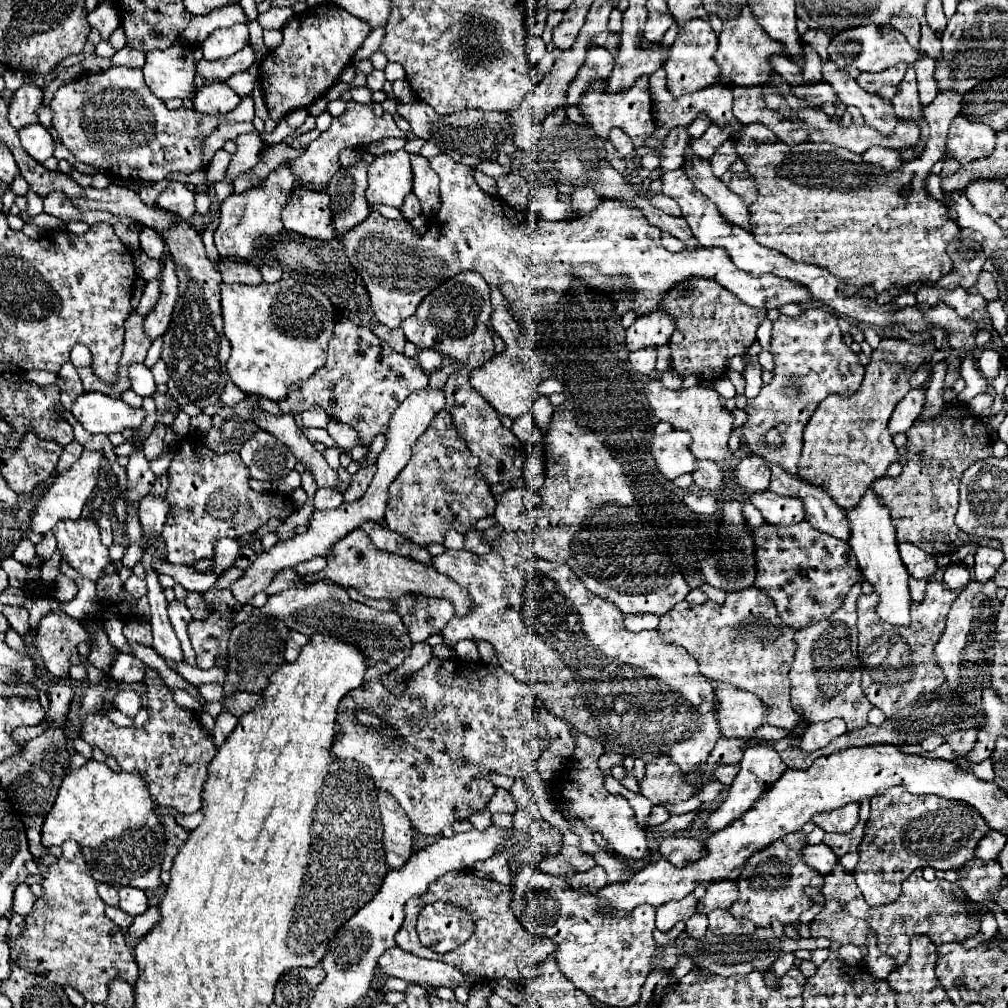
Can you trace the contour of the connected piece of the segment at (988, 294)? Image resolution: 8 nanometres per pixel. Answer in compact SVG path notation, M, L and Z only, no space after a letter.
M982 271L982 275L978 277L978 283L974 287L970 287L970 293L978 293L986 301L1000 299L1000 291L998 291L998 285L996 285L996 279L986 271Z

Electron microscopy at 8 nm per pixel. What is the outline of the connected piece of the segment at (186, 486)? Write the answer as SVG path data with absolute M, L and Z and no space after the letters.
M188 435L178 441L170 467L168 467L168 491L166 501L170 503L170 513L164 525L164 545L166 545L166 560L174 564L192 564L194 559L214 557L214 545L218 537L242 537L246 533L254 533L258 527L268 523L270 517L286 519L292 513L292 503L280 493L256 493L248 485L248 469L242 463L238 453L214 453L200 435Z

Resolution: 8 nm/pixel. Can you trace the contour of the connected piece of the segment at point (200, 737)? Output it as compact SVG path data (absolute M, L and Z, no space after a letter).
M146 669L144 681L148 683L150 695L142 695L142 705L150 711L150 721L146 725L146 729L136 729L136 727L114 727L112 721L106 715L88 715L82 727L82 737L84 741L88 741L90 745L98 745L106 755L112 755L122 771L142 771L146 775L146 783L150 787L150 795L156 803L160 803L160 807L174 807L180 813L194 813L202 807L202 785L206 783L208 777L208 765L216 755L216 747L212 743L212 739L204 737L200 721L196 717L194 711L178 707L172 699L172 689L166 687L166 683L160 679L160 675L154 669Z

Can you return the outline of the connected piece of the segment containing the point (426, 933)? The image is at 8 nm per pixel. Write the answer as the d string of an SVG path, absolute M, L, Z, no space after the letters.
M434 901L420 911L416 931L424 947L436 953L448 953L470 937L474 917L460 905Z

